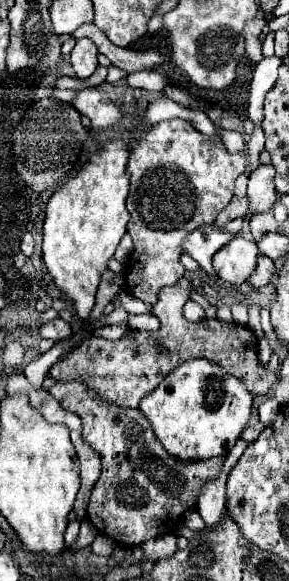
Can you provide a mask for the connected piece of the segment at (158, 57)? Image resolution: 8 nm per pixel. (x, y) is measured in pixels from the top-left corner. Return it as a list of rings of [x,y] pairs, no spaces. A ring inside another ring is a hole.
[[[91,23],[81,25],[81,27],[73,33],[73,37],[75,37],[75,39],[81,39],[81,37],[91,39],[91,41],[97,45],[99,53],[103,53],[105,57],[109,57],[109,61],[111,61],[115,67],[125,69],[127,73],[151,69],[151,67],[163,63],[163,55],[161,55],[159,51],[155,51],[155,49],[143,51],[143,53],[129,51],[129,49],[123,49],[123,47],[119,49],[117,45],[113,45],[113,43],[105,37],[105,33],[103,33],[101,29],[97,29],[97,27],[91,25]]]

